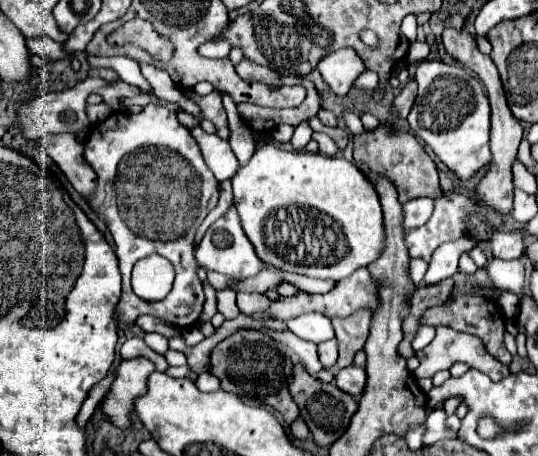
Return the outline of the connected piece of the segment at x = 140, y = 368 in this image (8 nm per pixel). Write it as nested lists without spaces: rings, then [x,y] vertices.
[[[146,358],[120,362],[110,392],[100,402],[100,410],[108,422],[122,430],[134,430],[130,414],[134,414],[134,398],[146,392],[146,378],[154,372],[154,364]]]

